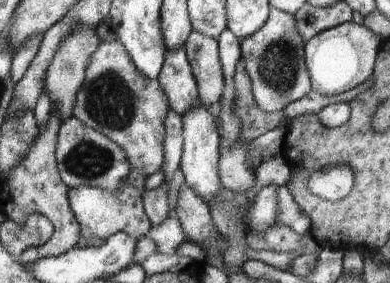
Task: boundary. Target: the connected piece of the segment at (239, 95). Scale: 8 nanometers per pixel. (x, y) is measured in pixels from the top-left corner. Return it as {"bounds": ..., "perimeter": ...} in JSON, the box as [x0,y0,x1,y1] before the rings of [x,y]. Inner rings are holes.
{"bounds":[234,59,283,141],"perimeter":[[[240,59],[234,74],[236,82],[236,113],[242,122],[242,139],[252,141],[254,138],[277,128],[283,111],[268,113],[257,106],[252,95],[252,84],[245,68],[245,61]]]}

